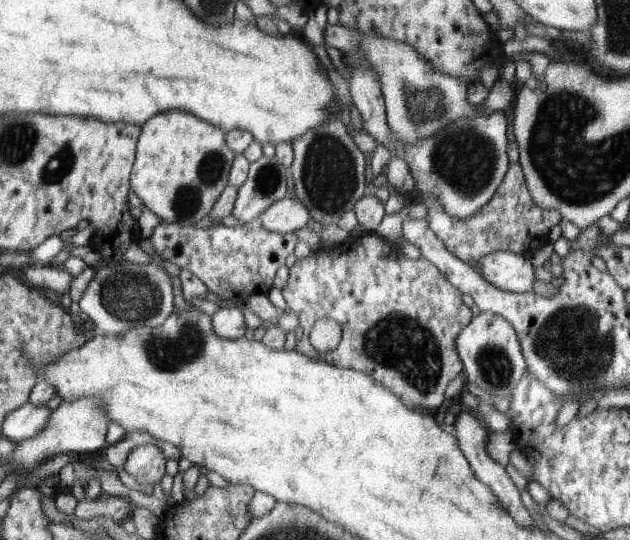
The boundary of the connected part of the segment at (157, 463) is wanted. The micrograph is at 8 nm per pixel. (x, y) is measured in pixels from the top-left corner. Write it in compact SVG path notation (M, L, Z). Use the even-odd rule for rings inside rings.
M146 445L146 447L134 447L124 471L136 479L138 485L154 485L156 481L160 481L164 477L164 455L160 453L158 445Z

